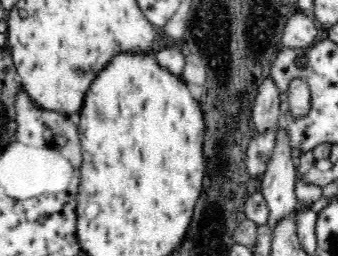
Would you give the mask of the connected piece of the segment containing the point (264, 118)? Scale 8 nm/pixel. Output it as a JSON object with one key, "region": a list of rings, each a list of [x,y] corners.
{"region":[[[271,75],[263,77],[254,96],[252,117],[255,130],[277,128],[276,122],[280,111],[280,98],[277,83]]]}

